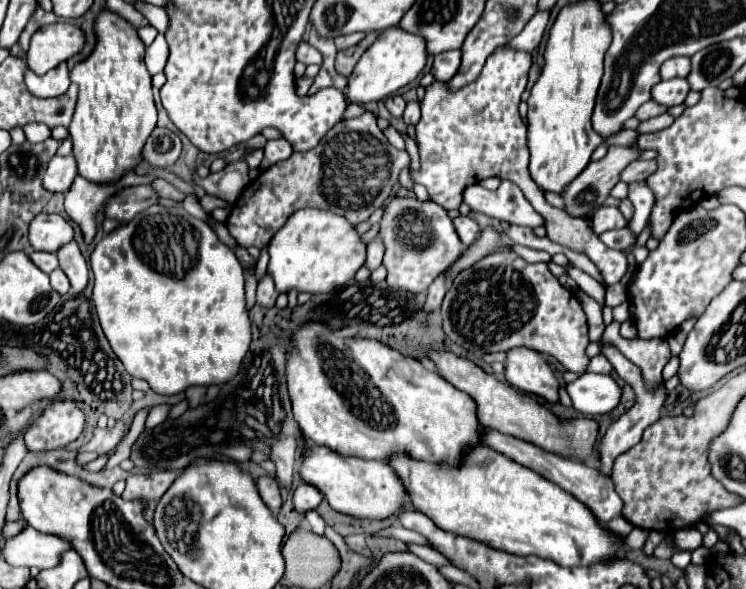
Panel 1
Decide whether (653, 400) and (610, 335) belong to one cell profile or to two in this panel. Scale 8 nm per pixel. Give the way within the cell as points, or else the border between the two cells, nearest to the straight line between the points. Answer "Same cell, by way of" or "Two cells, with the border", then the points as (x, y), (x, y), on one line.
Two cells, with the border (601, 354), (603, 345), (612, 345), (629, 361), (632, 361), (637, 367), (641, 368), (647, 387), (653, 388), (663, 381)

